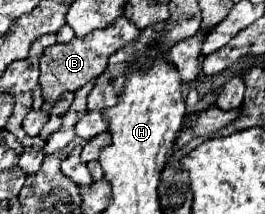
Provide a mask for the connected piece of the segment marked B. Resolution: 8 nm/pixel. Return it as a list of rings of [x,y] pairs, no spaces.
[[[121,17],[119,21],[115,21],[113,25],[109,25],[107,29],[93,31],[93,33],[89,33],[83,39],[75,37],[71,43],[63,43],[63,45],[55,43],[49,49],[45,49],[45,53],[41,57],[41,77],[39,77],[45,101],[55,103],[57,97],[63,91],[77,91],[87,81],[99,77],[105,71],[107,59],[117,49],[121,49],[121,45],[127,45],[129,41],[135,41],[137,33],[139,33],[139,29],[127,17]]]

